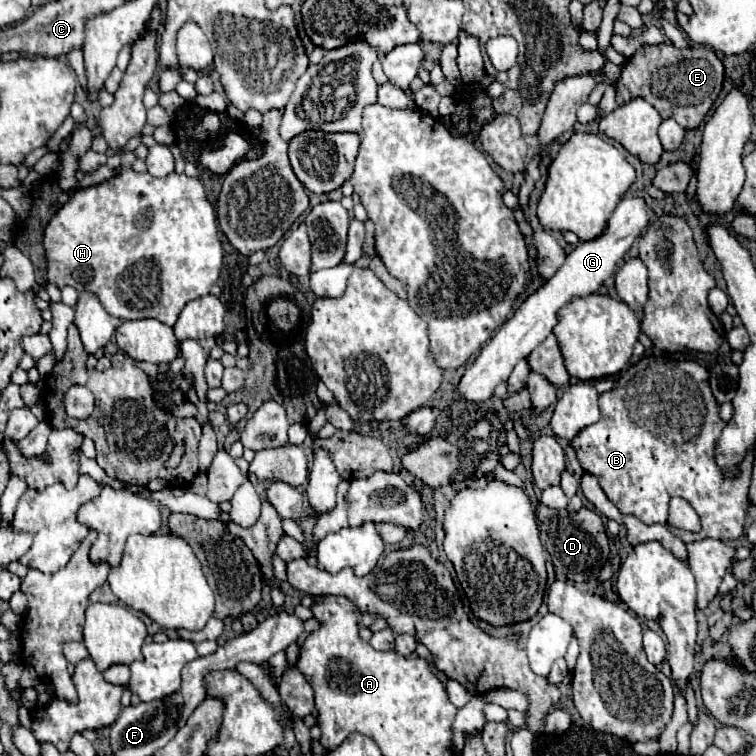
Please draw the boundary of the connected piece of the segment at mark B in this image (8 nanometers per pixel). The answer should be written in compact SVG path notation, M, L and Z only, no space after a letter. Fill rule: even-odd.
M645 356L617 376L615 388L601 394L599 404L599 422L583 428L571 446L583 470L597 476L607 498L623 514L637 516L645 524L663 524L683 542L703 538L729 542L743 534L755 448L745 454L737 478L727 478L717 466L713 456L721 436L719 426L723 430L725 422L719 418L719 402L709 388L707 368L695 360ZM673 496L687 500L699 514L699 532L687 532L667 524L669 500Z

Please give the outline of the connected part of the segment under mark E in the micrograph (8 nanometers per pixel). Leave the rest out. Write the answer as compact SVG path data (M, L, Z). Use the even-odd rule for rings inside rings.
M643 44L623 66L623 74L617 82L617 104L641 96L653 104L663 118L675 118L685 130L695 130L713 108L723 88L723 76L725 68L711 48L679 50L673 44Z

